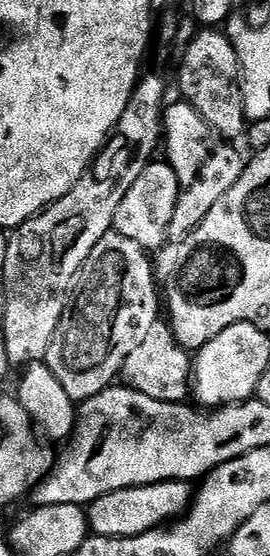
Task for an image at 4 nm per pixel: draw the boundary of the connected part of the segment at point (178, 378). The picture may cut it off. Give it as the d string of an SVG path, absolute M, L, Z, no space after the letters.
M158 318L150 326L150 334L138 342L138 347L126 358L122 380L127 387L147 394L158 402L183 404L189 399L190 385L194 380L194 360L189 349L184 348L174 338L167 319Z

